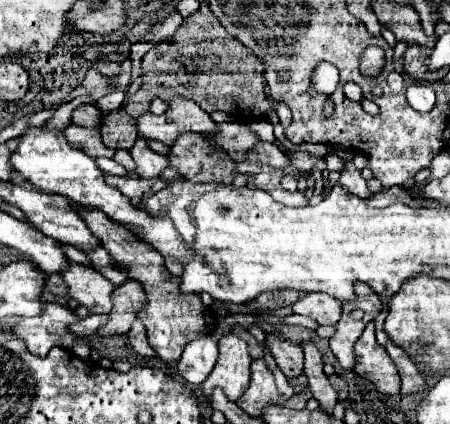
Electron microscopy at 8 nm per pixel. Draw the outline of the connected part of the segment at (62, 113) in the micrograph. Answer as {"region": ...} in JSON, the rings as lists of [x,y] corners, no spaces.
{"region":[[[88,95],[78,97],[73,101],[69,101],[69,103],[59,105],[59,107],[57,107],[57,115],[55,115],[51,121],[47,121],[47,127],[49,127],[49,129],[53,129],[53,127],[65,129],[65,127],[71,123],[71,111],[76,109],[84,101],[90,102],[90,97]]]}

